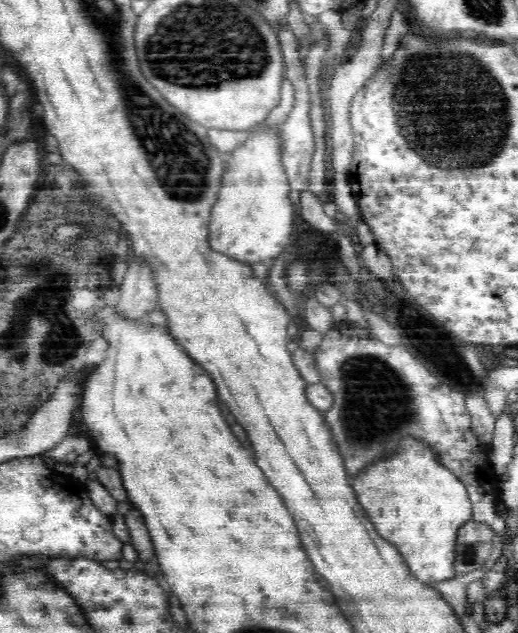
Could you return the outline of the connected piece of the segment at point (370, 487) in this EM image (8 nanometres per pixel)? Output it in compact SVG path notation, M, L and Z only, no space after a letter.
M415 438L401 440L399 454L371 464L371 468L363 468L361 476L353 480L353 490L359 498L363 510L367 510L367 518L375 522L375 530L379 530L381 538L387 542L395 542L398 551L407 562L411 574L427 586L433 587L435 583L453 578L455 574L454 562L456 558L456 544L458 530L467 522L472 521L472 504L468 490L446 465L442 464L440 456L427 448L423 442Z

